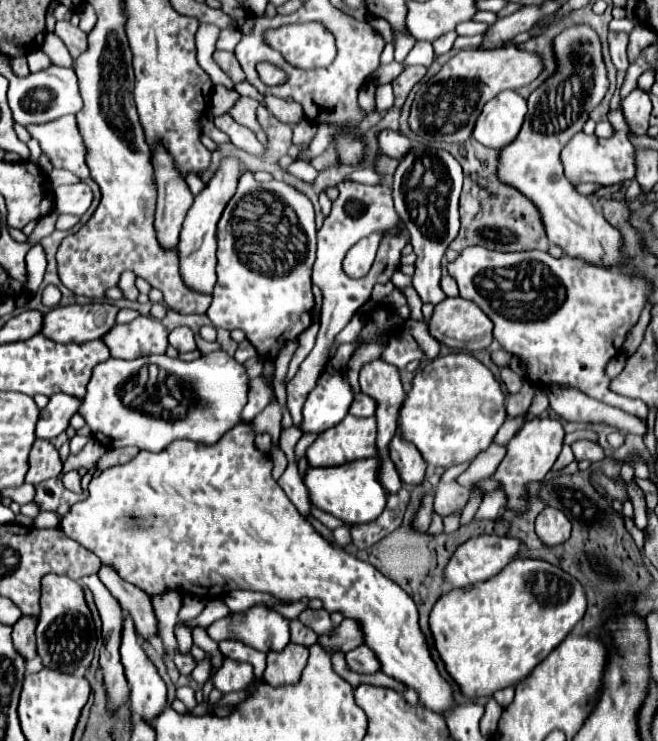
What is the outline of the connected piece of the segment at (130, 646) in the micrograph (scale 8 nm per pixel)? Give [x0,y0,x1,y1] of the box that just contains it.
[121,613,167,723]

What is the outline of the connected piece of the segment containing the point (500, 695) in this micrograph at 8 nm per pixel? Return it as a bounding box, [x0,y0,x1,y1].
[493,687,515,707]

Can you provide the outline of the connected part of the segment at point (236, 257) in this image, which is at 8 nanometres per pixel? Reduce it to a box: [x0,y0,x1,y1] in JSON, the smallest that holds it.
[207,173,315,363]

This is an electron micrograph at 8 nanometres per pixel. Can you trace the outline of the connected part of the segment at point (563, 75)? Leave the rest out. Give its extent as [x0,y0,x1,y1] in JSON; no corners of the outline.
[497,25,623,267]

